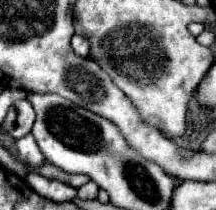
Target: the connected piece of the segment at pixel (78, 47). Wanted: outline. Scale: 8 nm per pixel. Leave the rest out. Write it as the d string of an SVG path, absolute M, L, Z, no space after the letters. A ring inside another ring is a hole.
M75 35L75 37L71 39L71 49L73 49L73 53L77 53L79 57L87 57L87 55L89 55L89 41L85 41L85 37L81 37L81 35Z

